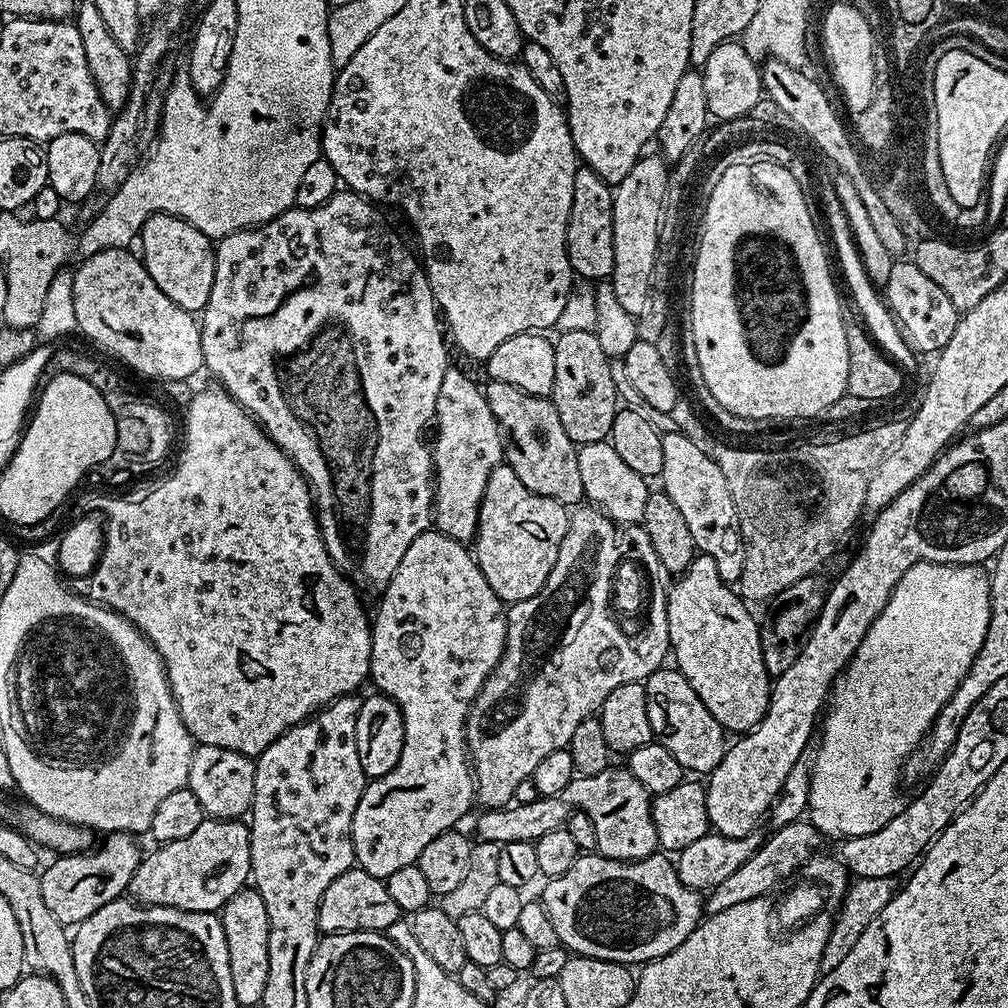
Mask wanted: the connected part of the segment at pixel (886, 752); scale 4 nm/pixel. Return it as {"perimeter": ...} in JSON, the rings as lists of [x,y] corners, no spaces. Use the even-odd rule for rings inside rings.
{"perimeter":[[[918,562],[910,566],[902,574],[898,586],[890,594],[882,614],[870,626],[870,630],[862,638],[858,650],[852,656],[852,661],[836,678],[830,693],[830,703],[822,716],[822,727],[818,732],[820,744],[816,748],[816,761],[812,764],[812,777],[810,778],[810,798],[808,799],[807,819],[820,831],[821,837],[836,836],[835,838],[847,838],[861,836],[862,834],[874,834],[874,830],[882,830],[890,818],[894,818],[904,809],[905,797],[900,797],[900,784],[902,785],[902,769],[909,756],[919,748],[924,737],[931,730],[936,715],[946,706],[946,702],[954,694],[954,690],[962,682],[962,678],[970,670],[978,650],[982,650],[982,642],[986,638],[986,630],[990,626],[990,614],[992,613],[992,582],[989,573],[978,564],[935,564],[934,562]]]}

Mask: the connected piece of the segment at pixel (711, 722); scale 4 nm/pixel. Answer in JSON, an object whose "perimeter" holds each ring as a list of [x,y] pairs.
{"perimeter":[[[675,666],[657,668],[643,681],[643,686],[646,694],[646,714],[650,718],[650,730],[655,743],[666,746],[666,750],[670,750],[674,758],[678,758],[685,773],[711,774],[724,757],[726,729],[716,721],[714,714],[710,714],[710,710],[706,710],[702,698],[694,694],[694,686],[686,682],[680,669]]]}

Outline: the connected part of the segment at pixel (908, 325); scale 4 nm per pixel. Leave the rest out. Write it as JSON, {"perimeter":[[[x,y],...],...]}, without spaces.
{"perimeter":[[[897,259],[890,266],[890,282],[883,285],[882,292],[889,311],[917,353],[938,354],[954,338],[962,314],[949,296],[925,272],[918,270],[915,259]]]}

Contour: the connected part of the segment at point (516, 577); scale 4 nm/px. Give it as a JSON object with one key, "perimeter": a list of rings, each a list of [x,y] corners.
{"perimeter":[[[506,462],[492,471],[480,503],[474,555],[486,582],[490,582],[494,594],[498,594],[505,605],[534,598],[534,594],[546,586],[546,578],[550,578],[550,570],[554,570],[554,562],[558,562],[562,538],[566,538],[569,515],[569,509],[554,498],[526,490]]]}

